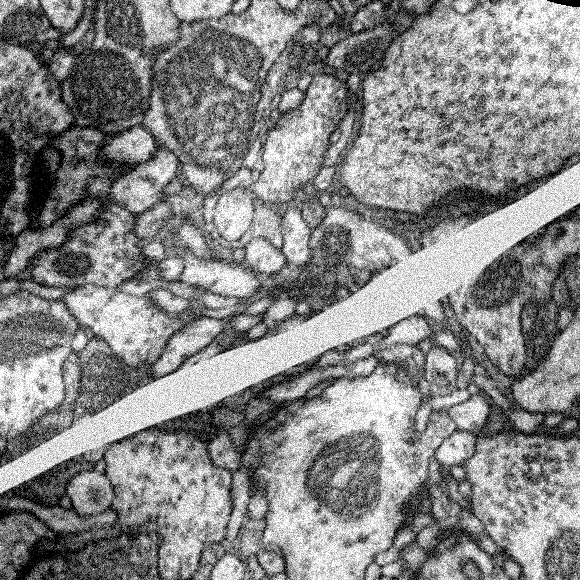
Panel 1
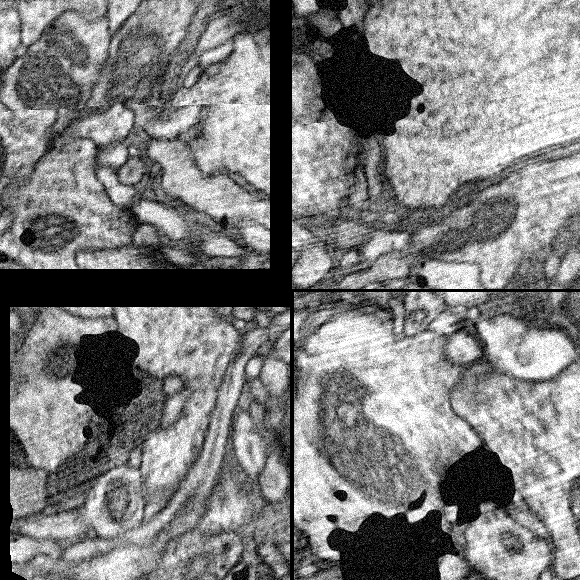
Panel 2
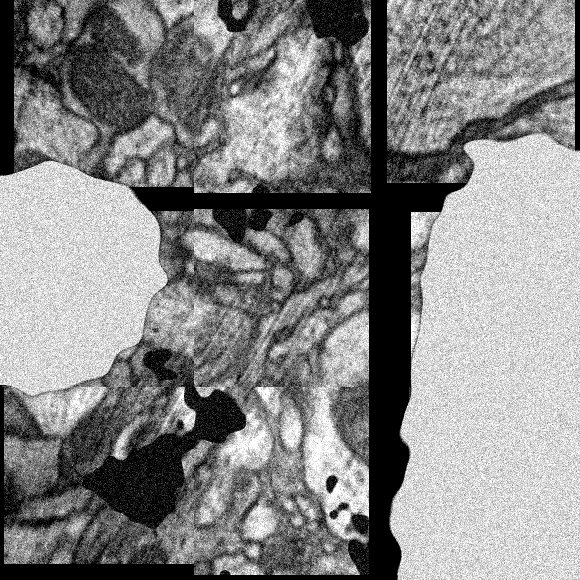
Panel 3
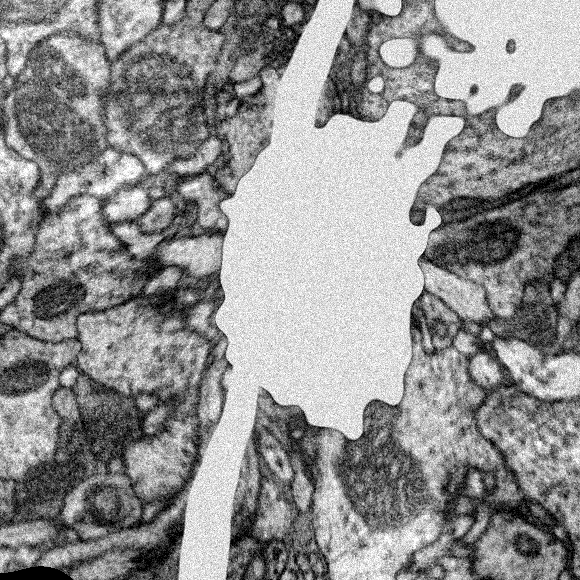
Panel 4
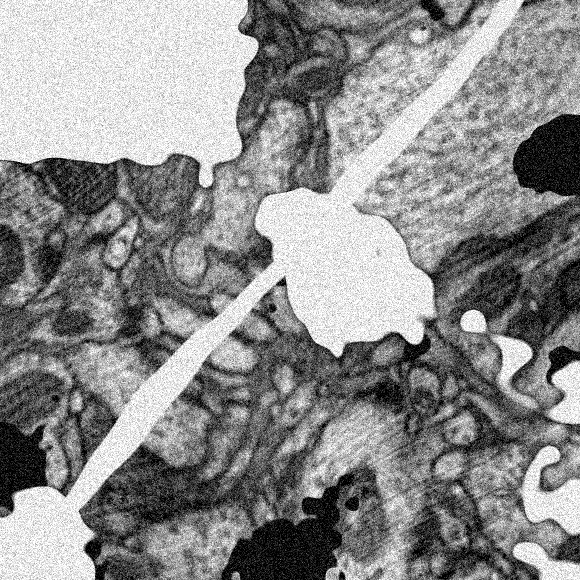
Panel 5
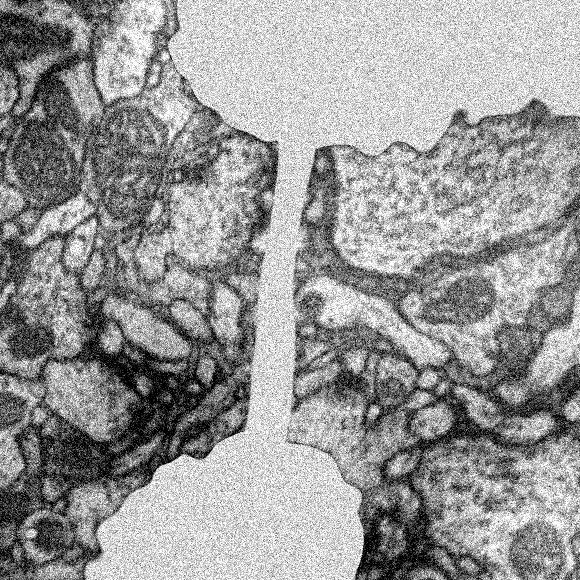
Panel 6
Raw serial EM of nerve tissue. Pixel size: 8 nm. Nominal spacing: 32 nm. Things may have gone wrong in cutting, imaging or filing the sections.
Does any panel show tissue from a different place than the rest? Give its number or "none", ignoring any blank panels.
none

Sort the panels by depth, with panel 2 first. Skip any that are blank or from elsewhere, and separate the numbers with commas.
2, 4, 3, 6, 5, 1

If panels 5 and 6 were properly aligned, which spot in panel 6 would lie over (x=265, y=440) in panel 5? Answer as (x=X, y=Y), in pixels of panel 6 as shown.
(x=180, y=428)

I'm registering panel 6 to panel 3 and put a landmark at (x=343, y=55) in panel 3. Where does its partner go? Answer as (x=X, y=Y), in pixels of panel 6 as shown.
(x=327, y=167)

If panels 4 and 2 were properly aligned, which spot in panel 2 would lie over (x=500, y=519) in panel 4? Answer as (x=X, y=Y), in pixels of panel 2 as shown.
(x=485, y=509)

